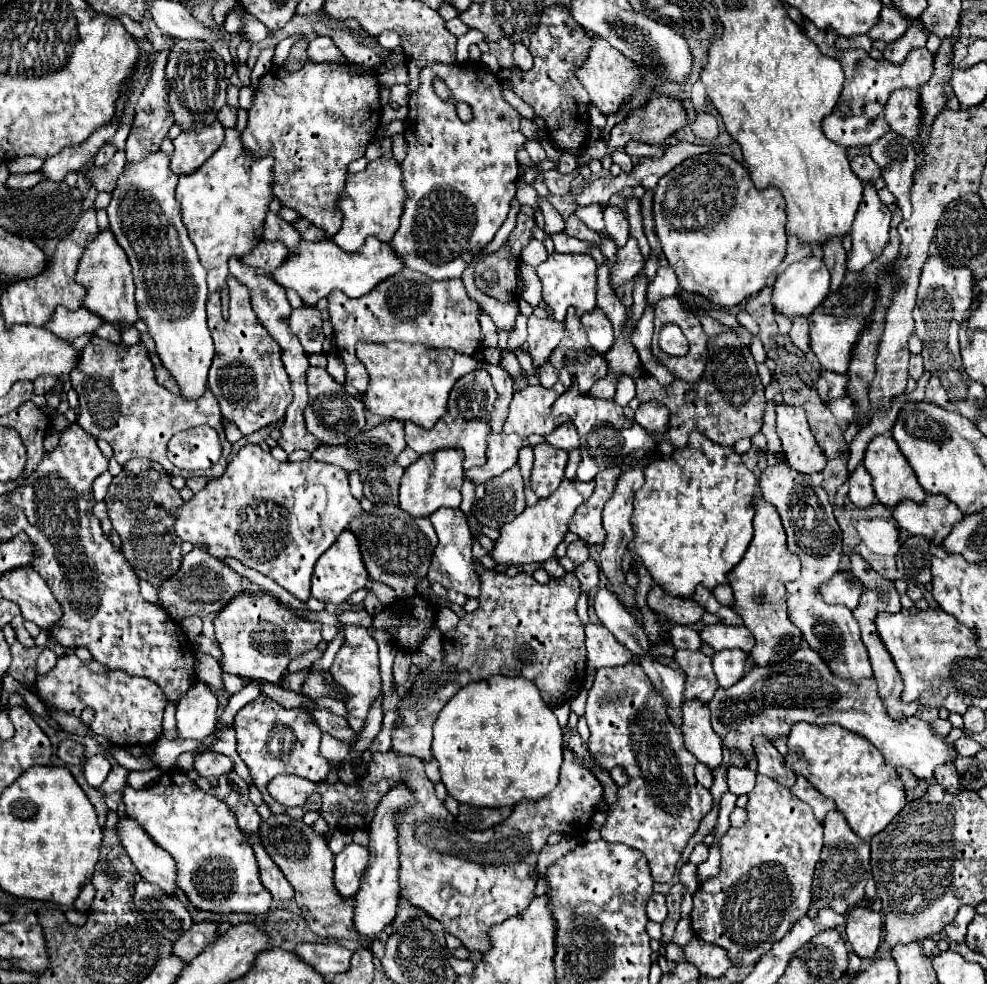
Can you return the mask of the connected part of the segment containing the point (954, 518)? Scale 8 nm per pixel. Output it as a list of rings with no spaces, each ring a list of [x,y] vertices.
[[[928,495],[920,505],[914,501],[902,501],[896,505],[894,519],[910,535],[920,535],[930,543],[940,545],[962,519],[962,511],[944,495]]]

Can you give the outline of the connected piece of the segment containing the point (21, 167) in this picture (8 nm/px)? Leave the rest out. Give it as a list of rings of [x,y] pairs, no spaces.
[[[26,156],[15,159],[14,164],[9,164],[8,170],[10,174],[31,173],[42,168],[44,160],[35,156]]]

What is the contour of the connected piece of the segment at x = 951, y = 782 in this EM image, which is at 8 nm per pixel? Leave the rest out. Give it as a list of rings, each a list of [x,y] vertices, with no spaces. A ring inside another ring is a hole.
[[[944,763],[944,767],[936,767],[936,777],[934,777],[946,791],[950,793],[960,793],[958,789],[958,775],[954,769],[954,763]]]

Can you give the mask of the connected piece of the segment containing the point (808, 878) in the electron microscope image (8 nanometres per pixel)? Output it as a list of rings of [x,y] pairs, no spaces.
[[[758,775],[756,787],[748,793],[746,811],[750,811],[750,819],[744,821],[744,827],[730,827],[730,831],[722,837],[720,875],[704,881],[698,887],[690,913],[690,925],[694,935],[706,943],[722,947],[728,953],[732,965],[758,963],[760,957],[768,953],[772,945],[780,941],[792,929],[792,925],[808,913],[812,903],[814,867],[822,851],[822,823],[816,821],[816,817],[812,815],[812,807],[800,801],[788,787],[764,775]]]

